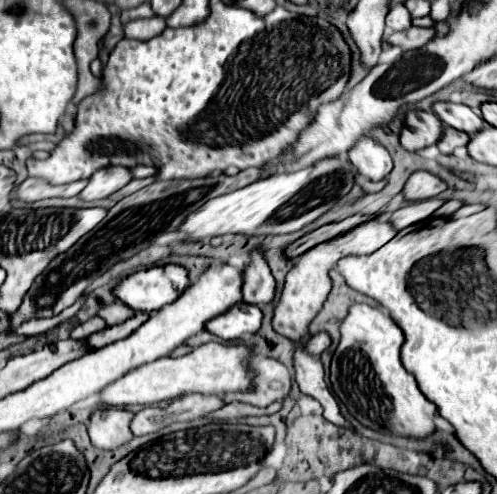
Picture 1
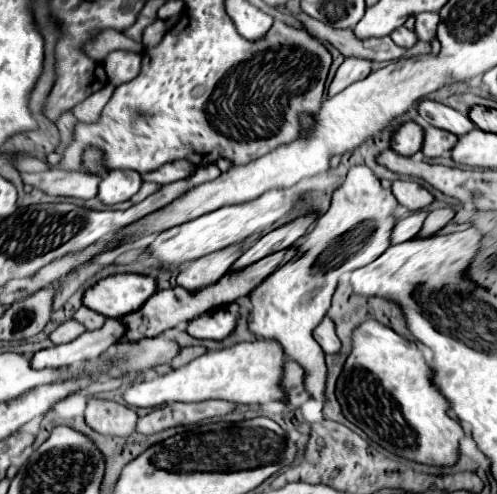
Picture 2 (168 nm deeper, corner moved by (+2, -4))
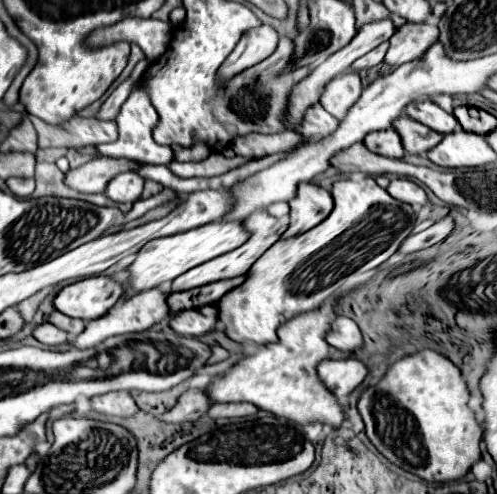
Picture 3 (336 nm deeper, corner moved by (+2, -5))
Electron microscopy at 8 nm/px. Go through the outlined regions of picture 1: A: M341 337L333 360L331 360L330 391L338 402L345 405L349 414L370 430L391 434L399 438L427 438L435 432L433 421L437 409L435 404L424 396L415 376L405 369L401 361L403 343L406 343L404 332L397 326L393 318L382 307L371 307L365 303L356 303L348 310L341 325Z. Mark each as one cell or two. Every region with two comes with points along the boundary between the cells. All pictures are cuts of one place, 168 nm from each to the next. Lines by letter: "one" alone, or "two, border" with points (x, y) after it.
A: one

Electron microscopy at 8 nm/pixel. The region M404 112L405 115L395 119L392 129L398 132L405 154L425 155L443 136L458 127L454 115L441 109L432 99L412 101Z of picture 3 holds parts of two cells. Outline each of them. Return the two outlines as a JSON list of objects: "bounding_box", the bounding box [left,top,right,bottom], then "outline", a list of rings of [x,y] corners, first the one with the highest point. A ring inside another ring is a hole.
[{"bounding_box":[404,99,458,136],"outline":[[[432,99],[412,101],[405,107],[404,112],[414,121],[418,121],[418,123],[422,123],[422,125],[430,127],[433,131],[437,131],[444,136],[452,133],[458,127],[458,121],[454,115],[441,109]]]},{"bounding_box":[392,115,444,155],"outline":[[[406,115],[395,119],[392,129],[398,132],[405,154],[425,155],[427,151],[440,143],[444,136]]]}]

